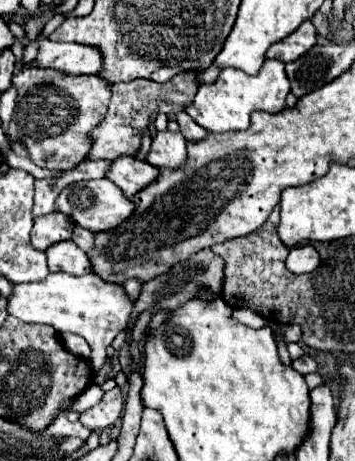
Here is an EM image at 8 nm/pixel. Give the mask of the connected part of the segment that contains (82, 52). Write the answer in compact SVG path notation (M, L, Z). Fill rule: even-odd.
M39 31L39 43L37 43L37 67L41 69L55 69L55 71L61 71L65 75L93 75L101 69L101 53L93 47L87 47L87 45L77 45L77 43L55 43L55 41L49 41L49 39L43 39L41 37L41 31Z

